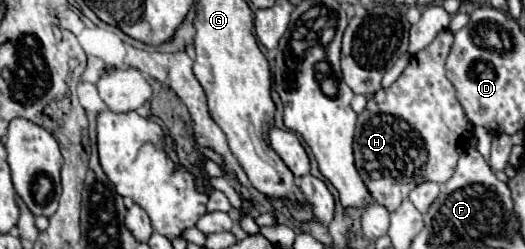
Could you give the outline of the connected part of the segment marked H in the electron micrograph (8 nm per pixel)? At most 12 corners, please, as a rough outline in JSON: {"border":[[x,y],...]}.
{"border":[[442,30],[358,114],[356,168],[394,212],[444,184],[468,124]]}

